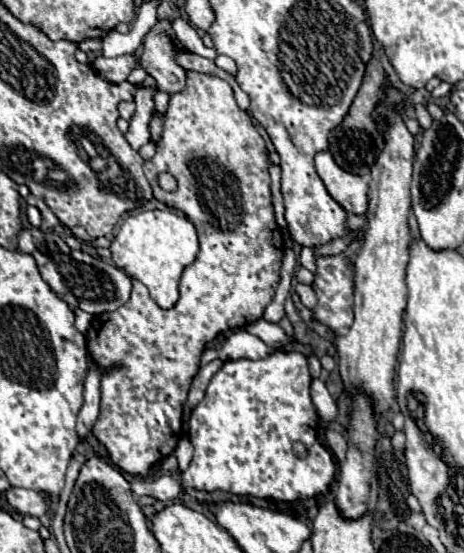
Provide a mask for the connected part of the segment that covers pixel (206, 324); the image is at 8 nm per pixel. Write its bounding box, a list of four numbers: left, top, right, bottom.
[86,70,284,476]

